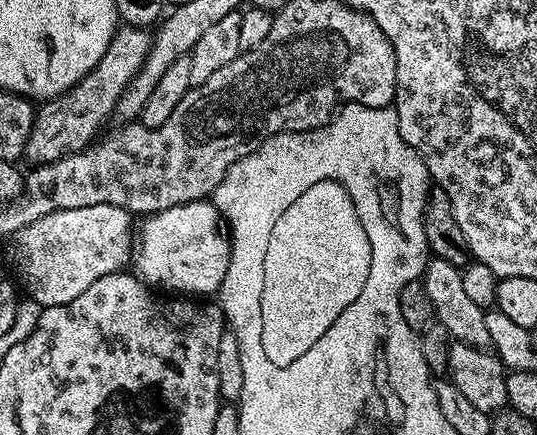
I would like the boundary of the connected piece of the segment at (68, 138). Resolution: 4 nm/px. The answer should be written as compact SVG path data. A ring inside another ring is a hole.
M117 26L106 53L102 53L102 61L98 61L98 65L94 65L94 69L90 69L90 73L86 73L86 77L82 77L69 91L41 102L35 108L36 116L30 135L26 137L23 158L29 159L32 165L53 163L89 146L97 134L96 129L108 115L113 114L118 97L122 97L129 81L144 64L150 48L152 35L145 28Z

